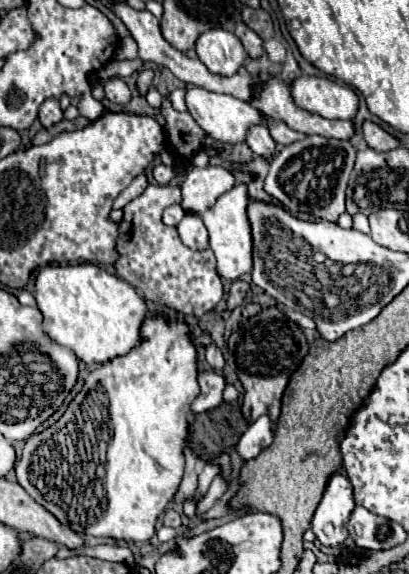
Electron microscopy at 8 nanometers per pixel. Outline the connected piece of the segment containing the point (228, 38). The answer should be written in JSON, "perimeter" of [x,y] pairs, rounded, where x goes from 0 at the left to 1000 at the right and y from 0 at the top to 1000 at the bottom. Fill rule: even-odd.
{"perimeter":[[[521,49],[482,66],[482,98],[511,118],[511,125],[535,132],[570,132],[604,101],[589,70],[545,49]]]}

